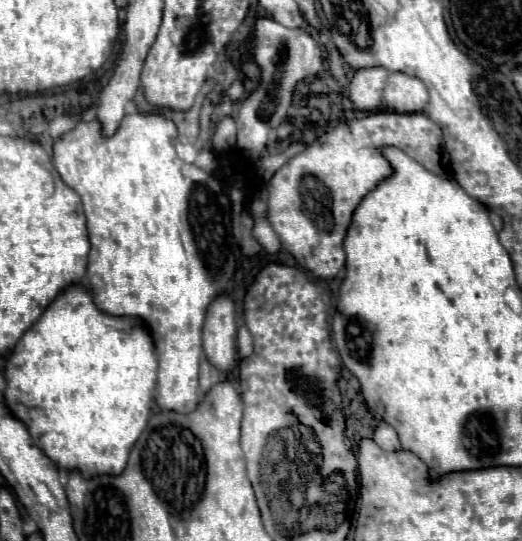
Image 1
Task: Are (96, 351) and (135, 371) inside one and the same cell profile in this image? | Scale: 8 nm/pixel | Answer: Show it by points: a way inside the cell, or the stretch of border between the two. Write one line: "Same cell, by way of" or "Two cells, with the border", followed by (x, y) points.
Same cell, by way of (123, 373), (129, 375)

